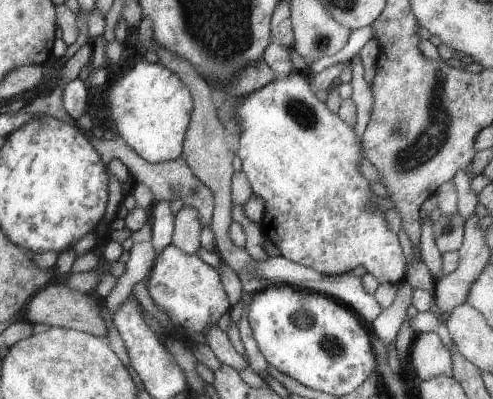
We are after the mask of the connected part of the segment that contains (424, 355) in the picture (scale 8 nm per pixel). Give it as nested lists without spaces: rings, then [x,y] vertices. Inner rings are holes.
[[[424,332],[415,336],[412,342],[409,361],[416,371],[417,381],[434,378],[438,374],[452,374],[451,351],[440,336],[434,332]]]

